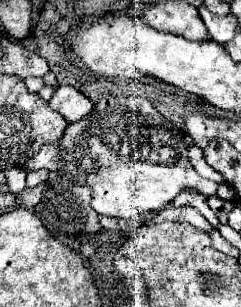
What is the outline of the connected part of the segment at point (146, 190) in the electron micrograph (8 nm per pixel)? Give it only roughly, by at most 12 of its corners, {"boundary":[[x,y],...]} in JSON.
{"boundary":[[108,95],[22,167],[94,189],[138,222],[179,193],[216,195],[188,159],[186,117]]}

